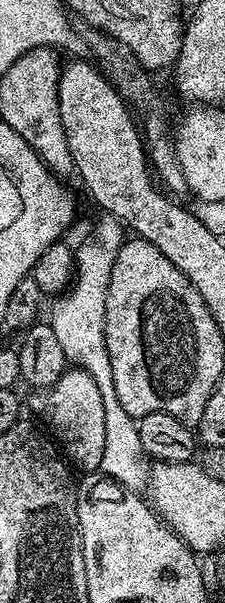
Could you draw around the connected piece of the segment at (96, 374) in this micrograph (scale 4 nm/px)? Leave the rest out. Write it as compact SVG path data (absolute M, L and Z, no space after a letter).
M101 216L97 222L97 231L85 238L75 250L75 277L68 290L56 299L53 311L47 315L51 332L55 332L66 359L74 367L83 369L95 384L99 384L99 396L103 396L103 412L107 437L103 443L103 460L100 473L116 482L121 482L128 490L140 491L147 482L147 470L142 466L143 451L137 422L119 404L115 396L115 380L111 380L111 358L107 356L105 344L105 301L107 288L111 280L111 268L119 248L127 240L125 223L112 216Z

